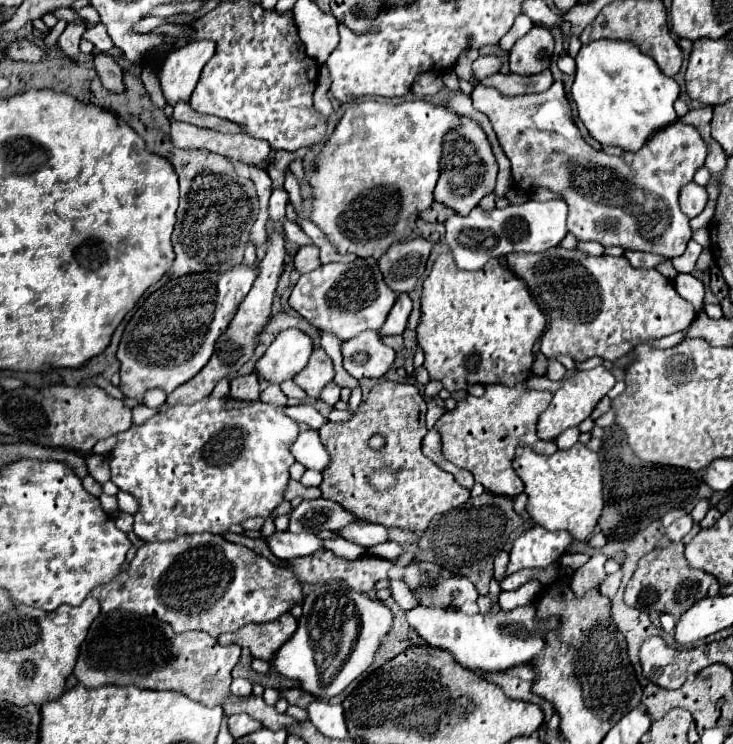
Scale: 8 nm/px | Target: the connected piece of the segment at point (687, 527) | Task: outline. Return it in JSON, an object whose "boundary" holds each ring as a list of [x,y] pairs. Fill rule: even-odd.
{"boundary":[[[683,515],[681,519],[673,521],[673,523],[667,527],[667,537],[669,537],[671,541],[679,541],[679,539],[683,539],[683,535],[687,535],[687,533],[691,531],[691,527],[693,527],[691,515]]]}

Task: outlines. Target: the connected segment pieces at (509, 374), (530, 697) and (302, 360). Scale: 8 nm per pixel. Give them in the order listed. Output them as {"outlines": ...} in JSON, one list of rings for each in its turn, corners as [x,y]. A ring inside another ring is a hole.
{"outlines":[[[[439,255],[433,263],[429,277],[423,283],[421,293],[421,323],[417,327],[419,347],[425,351],[425,369],[429,377],[441,381],[447,391],[469,389],[475,383],[491,385],[499,383],[505,387],[515,387],[531,377],[533,345],[539,341],[547,327],[547,317],[531,299],[525,283],[515,277],[499,259],[489,259],[479,271],[463,271],[455,265],[453,255]]],[[[485,673],[483,677],[487,681],[491,681],[491,683],[495,683],[495,685],[501,685],[503,691],[505,691],[505,695],[511,697],[511,699],[521,699],[521,701],[529,701],[529,703],[539,705],[543,709],[543,713],[545,713],[545,723],[549,723],[551,715],[555,713],[553,705],[547,699],[543,699],[543,697],[539,697],[539,695],[535,695],[531,691],[533,681],[523,681],[519,677],[505,675],[505,673]]],[[[299,329],[281,331],[275,341],[267,347],[265,355],[257,361],[255,371],[267,381],[281,383],[297,375],[313,353],[313,341]]]]}

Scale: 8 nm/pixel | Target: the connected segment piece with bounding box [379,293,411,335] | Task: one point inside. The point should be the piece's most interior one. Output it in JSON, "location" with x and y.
{"location":[397,321]}

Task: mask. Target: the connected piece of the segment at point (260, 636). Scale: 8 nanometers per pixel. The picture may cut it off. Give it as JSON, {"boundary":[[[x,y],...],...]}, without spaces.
{"boundary":[[[281,615],[277,623],[265,623],[265,627],[241,627],[241,631],[225,633],[217,641],[221,645],[247,647],[253,657],[271,661],[275,651],[295,633],[297,621],[293,615]]]}

